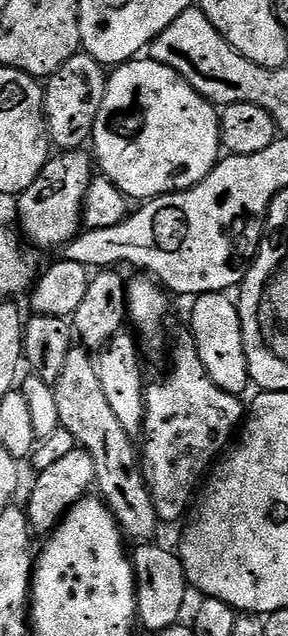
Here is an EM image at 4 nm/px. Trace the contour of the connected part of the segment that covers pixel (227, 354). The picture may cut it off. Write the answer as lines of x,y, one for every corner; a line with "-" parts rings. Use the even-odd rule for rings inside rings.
200,293
194,298
195,306
191,309
191,333
195,343
195,350
199,353
201,363
221,387
221,391
227,391
236,395
243,395
251,385
249,367
245,359
245,343
241,335
241,319
239,318
239,306
234,300
230,301
227,293

